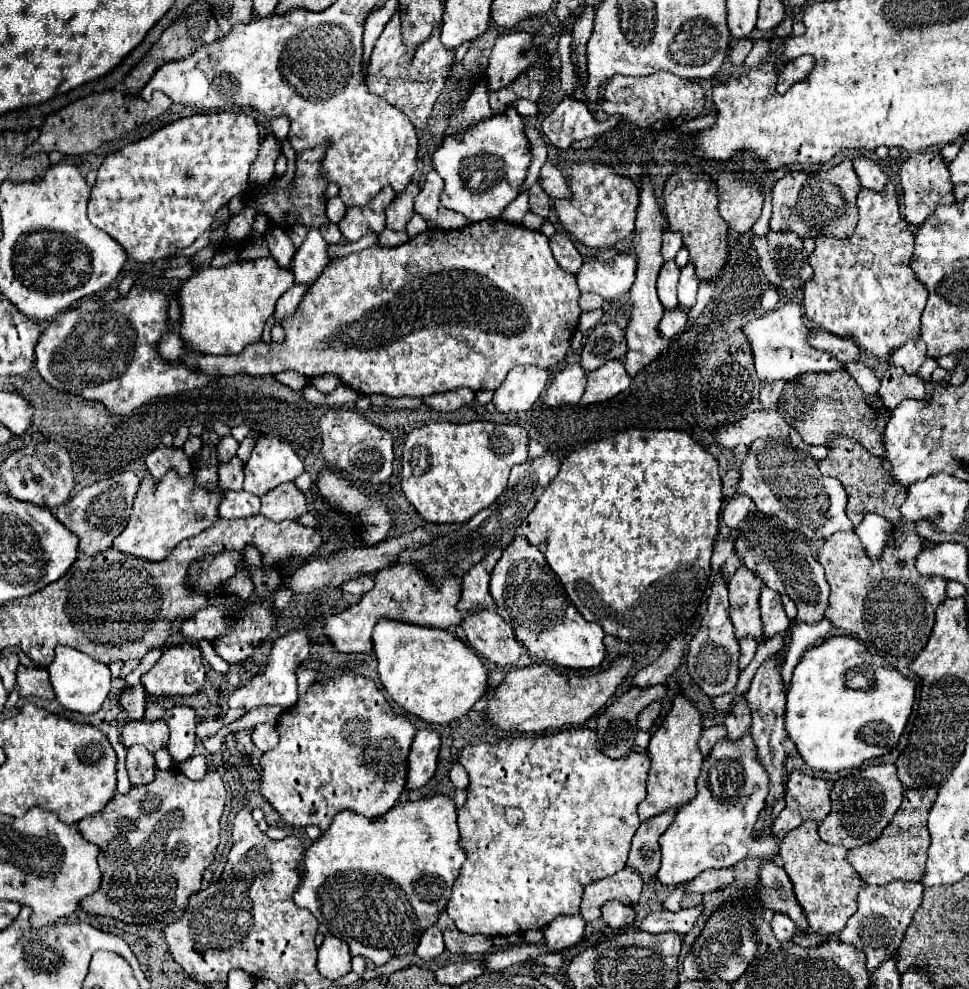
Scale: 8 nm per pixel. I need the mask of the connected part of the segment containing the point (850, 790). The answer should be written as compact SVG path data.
M893 763L855 769L835 781L831 789L831 811L819 823L819 837L831 845L839 845L845 849L867 845L869 841L875 841L895 817L901 799L903 785L897 777L897 767Z

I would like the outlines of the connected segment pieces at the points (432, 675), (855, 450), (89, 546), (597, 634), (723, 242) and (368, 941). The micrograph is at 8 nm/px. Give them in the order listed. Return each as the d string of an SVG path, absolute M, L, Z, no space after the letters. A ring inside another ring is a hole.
M381 617L373 631L373 651L391 699L429 723L449 723L467 715L473 703L487 693L487 667L451 631Z
M833 433L833 437L829 437L825 447L829 449L829 453L825 459L817 461L817 467L821 473L831 475L843 483L847 497L849 497L847 515L853 521L853 525L859 525L867 513L877 513L877 515L889 519L891 523L899 521L899 517L901 517L899 505L905 501L907 487L891 481L891 473L883 467L883 459L871 455L857 441L853 441L845 435L837 435L837 433Z
M133 471L121 473L119 477L97 481L95 485L89 485L81 489L75 497L71 497L67 505L55 511L55 515L67 529L71 529L79 537L79 549L83 553L97 555L109 549L113 539L125 529L127 517L131 515L137 485L139 485L139 477Z
M515 537L511 541L511 545L503 551L501 559L497 561L497 565L493 567L491 573L491 585L489 591L497 603L497 613L509 621L515 629L515 637L523 643L523 647L529 651L529 655L533 655L539 661L549 661L549 663L557 663L563 667L571 667L571 669L591 669L591 667L599 667L601 661L605 659L605 645L603 645L603 635L605 631L601 629L601 625L597 623L589 623L585 621L577 609L571 605L571 615L567 615L569 609L569 597L559 581L559 577L551 571L551 567L545 561L543 549L539 545L531 545L525 537Z
M683 165L669 175L663 189L663 211L669 221L669 229L683 233L683 245L689 249L689 259L697 269L699 279L713 279L721 275L727 263L727 231L725 219L719 215L717 185L707 173L695 173Z
M435 795L431 799L419 799L419 801L405 801L405 803L397 803L389 813L381 815L381 817L375 817L375 819L367 819L367 817L361 817L359 813L353 813L353 811L341 811L335 815L331 827L327 831L323 831L323 835L307 849L305 853L305 875L303 875L303 881L299 883L299 887L295 889L293 893L293 899L297 901L297 897L301 897L301 905L297 907L303 907L303 909L309 909L319 923L325 923L329 933L343 939L349 947L351 947L351 953L353 955L361 955L369 961L373 961L375 965L383 965L387 963L391 957L399 957L399 955L407 955L407 953L413 953L417 943L419 943L419 937L423 935L423 931L433 925L437 921L437 915L447 907L447 901L451 897L451 887L459 875L459 869L463 867L463 861L465 861L465 853L459 849L459 829L457 829L457 811L455 811L455 803L453 799L447 799L443 795ZM395 889L401 889L401 897L395 895Z

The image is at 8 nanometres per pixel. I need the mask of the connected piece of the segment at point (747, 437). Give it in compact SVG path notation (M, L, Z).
M753 411L743 421L727 423L717 431L717 441L729 449L735 449L737 445L749 447L755 439L761 437L789 437L791 427L785 423L779 411Z

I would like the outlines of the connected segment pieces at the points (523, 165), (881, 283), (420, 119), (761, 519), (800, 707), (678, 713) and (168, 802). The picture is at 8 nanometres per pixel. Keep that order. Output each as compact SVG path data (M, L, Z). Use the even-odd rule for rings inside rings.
M509 107L493 119L473 125L473 129L445 137L443 145L433 155L433 167L443 177L445 189L441 205L463 213L471 223L483 219L499 219L505 207L515 201L519 187L531 165L529 141L525 137L523 117Z
M887 183L883 191L861 189L857 195L857 209L859 209L859 223L855 233L847 239L831 239L831 237L817 237L815 251L809 255L809 263L813 267L813 277L805 283L805 317L813 321L813 325L827 329L829 333L851 339L867 349L877 359L889 361L889 353L907 339L919 335L921 327L921 313L927 301L925 285L917 281L909 261L913 255L913 233L911 227L899 213L899 195L893 183Z
M395 11L393 17L389 19L389 23L385 25L383 33L375 41L375 47L371 53L371 63L367 69L369 91L375 95L381 95L391 105L401 109L417 129L427 127L433 105L435 105L441 89L445 87L445 81L449 79L451 67L455 61L455 49L453 51L445 49L445 45L441 45L439 33L441 33L441 29L433 29L429 39L425 39L417 47L417 51L411 55L409 47L403 43L403 37L401 37L401 11Z
M763 513L749 515L743 525L735 533L735 549L745 561L745 567L757 571L757 575L763 579L763 583L777 591L779 595L789 595L799 613L793 619L795 625L799 623L817 623L823 619L827 609L827 597L829 597L829 585L823 577L821 563L813 557L807 541L803 535L785 529L777 519L767 517Z
M835 635L807 649L793 669L785 731L813 771L835 773L889 753L903 733L913 701L915 681L903 677L895 667L879 665L861 641Z
M675 697L673 711L669 711L665 721L653 733L647 747L651 757L651 769L647 779L647 797L639 803L641 821L651 819L669 809L677 811L681 805L687 805L697 795L695 779L699 777L703 765L703 753L697 747L701 731L703 731L703 721L699 709L687 697Z
M157 769L155 771L155 781L149 783L149 785L143 785L143 787L131 787L129 793L125 795L115 795L103 811L95 813L95 815L89 815L85 819L81 819L77 823L81 835L87 839L87 841L93 841L95 845L101 847L101 855L99 855L99 869L101 869L101 885L95 893L83 897L81 901L81 909L87 913L87 915L101 915L101 917L111 917L111 919L117 919L117 921L123 921L123 923L137 923L137 925L143 925L143 923L165 923L165 921L173 921L177 917L179 911L185 909L189 897L193 893L197 893L201 889L201 877L203 877L203 871L211 865L213 861L213 853L219 845L219 819L221 819L221 813L223 813L223 807L225 807L225 787L223 787L223 781L221 781L221 775L215 771L215 769L209 769L207 775L201 779L201 781L191 781L187 779L179 769L175 771L161 771Z

